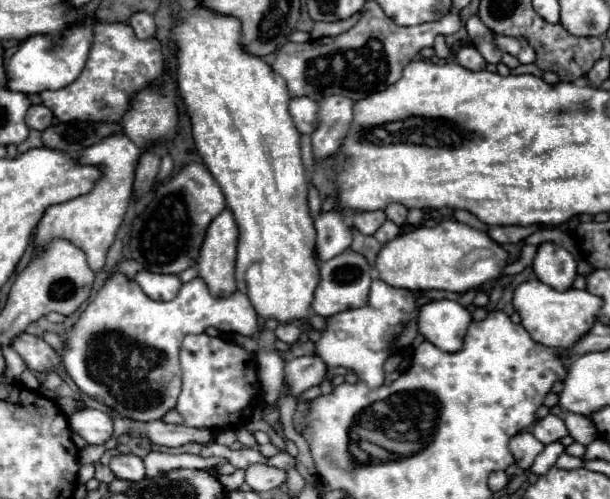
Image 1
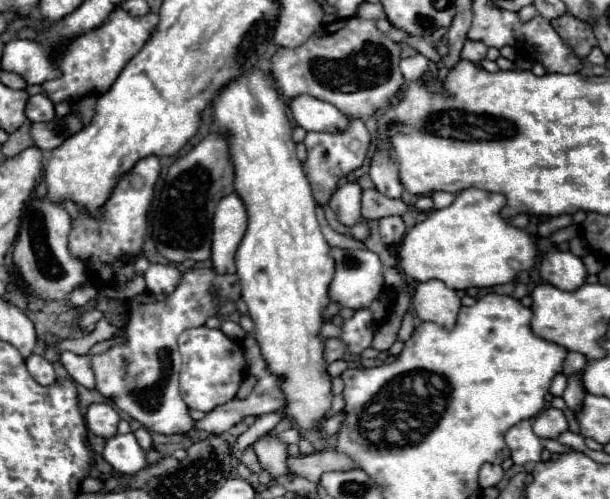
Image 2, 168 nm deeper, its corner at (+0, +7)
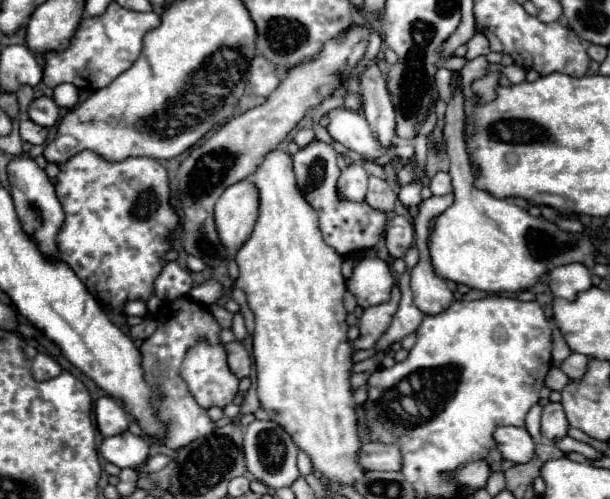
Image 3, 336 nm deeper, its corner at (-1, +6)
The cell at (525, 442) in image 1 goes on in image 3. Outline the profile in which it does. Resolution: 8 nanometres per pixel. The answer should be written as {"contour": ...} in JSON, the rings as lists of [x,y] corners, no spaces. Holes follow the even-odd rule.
{"contour":[[[500,426],[494,432],[494,440],[502,456],[514,464],[524,464],[534,458],[534,440],[526,428]]]}

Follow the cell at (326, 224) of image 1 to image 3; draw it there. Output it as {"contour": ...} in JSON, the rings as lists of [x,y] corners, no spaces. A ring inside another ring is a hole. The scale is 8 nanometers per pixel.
{"contour":[[[360,164],[346,166],[342,170],[340,180],[338,180],[340,198],[342,200],[352,200],[352,202],[364,202],[366,182],[368,182],[368,174],[362,170]]]}

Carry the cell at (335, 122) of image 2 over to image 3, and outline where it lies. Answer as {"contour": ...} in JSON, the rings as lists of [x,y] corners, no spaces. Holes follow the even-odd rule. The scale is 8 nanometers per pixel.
{"contour":[[[334,108],[324,116],[328,118],[328,126],[326,126],[328,134],[342,146],[366,156],[368,160],[378,158],[382,154],[390,154],[390,160],[396,158],[396,154],[392,154],[392,148],[382,148],[378,144],[364,116],[344,108]]]}

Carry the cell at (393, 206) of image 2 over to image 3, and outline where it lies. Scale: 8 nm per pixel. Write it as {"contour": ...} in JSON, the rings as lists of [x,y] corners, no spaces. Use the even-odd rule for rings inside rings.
{"contour":[[[370,176],[368,180],[368,194],[366,194],[366,202],[384,212],[384,214],[390,214],[398,202],[398,196],[392,192],[392,188],[388,186],[386,180],[380,180],[376,176]]]}

